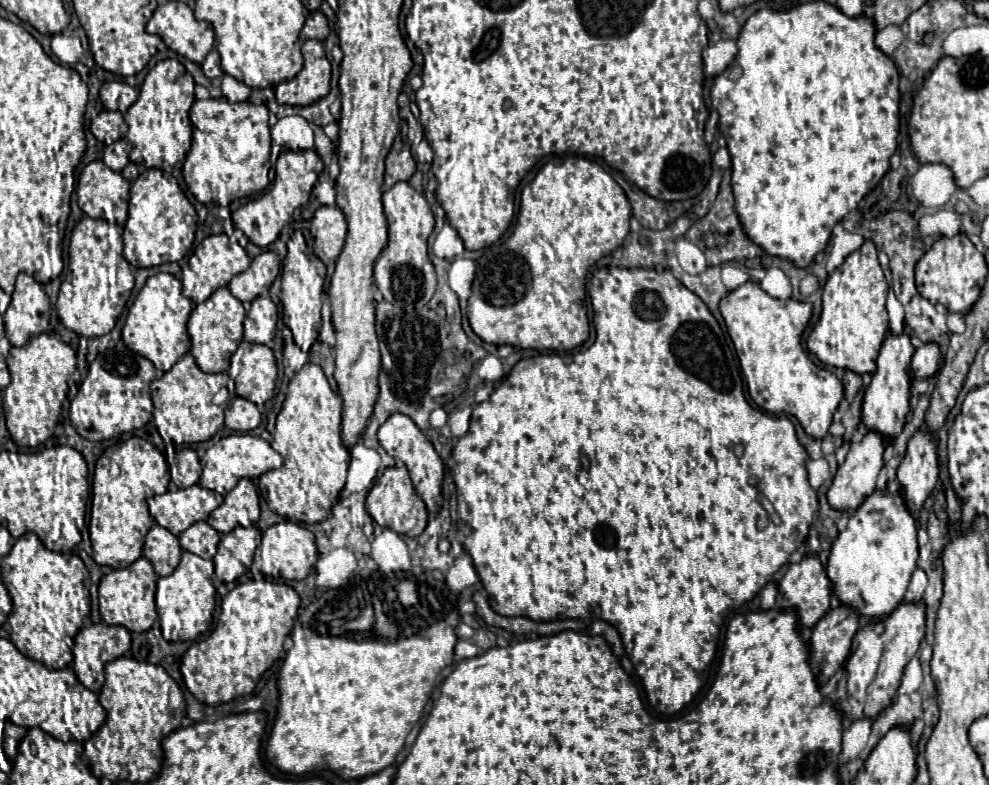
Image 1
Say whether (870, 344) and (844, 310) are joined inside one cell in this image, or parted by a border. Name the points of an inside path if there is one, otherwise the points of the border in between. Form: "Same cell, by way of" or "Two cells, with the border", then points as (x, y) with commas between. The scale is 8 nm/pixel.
Same cell, by way of (862, 328)

